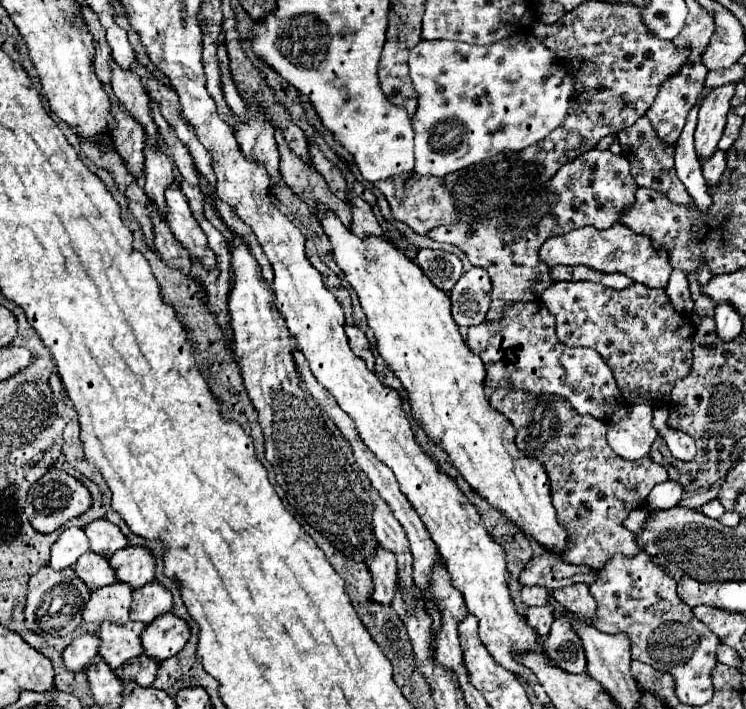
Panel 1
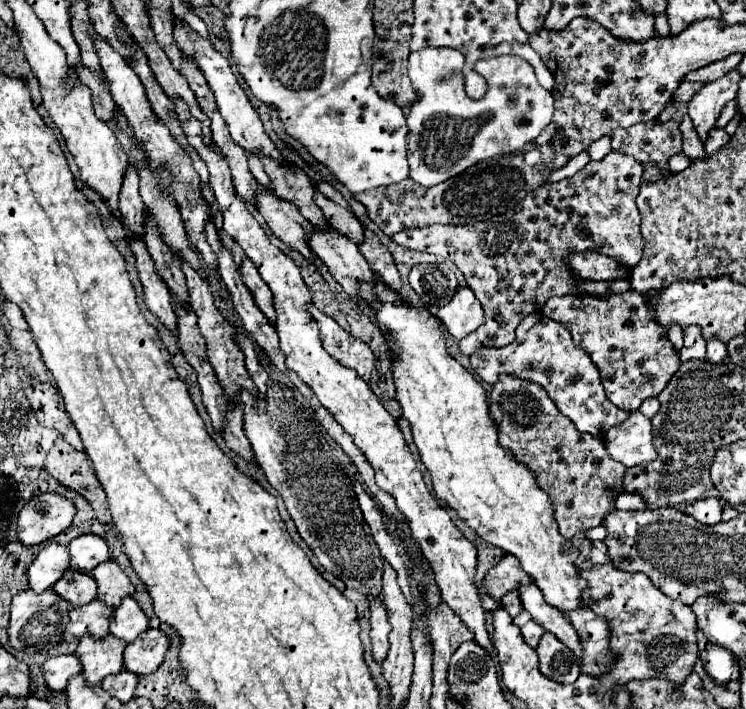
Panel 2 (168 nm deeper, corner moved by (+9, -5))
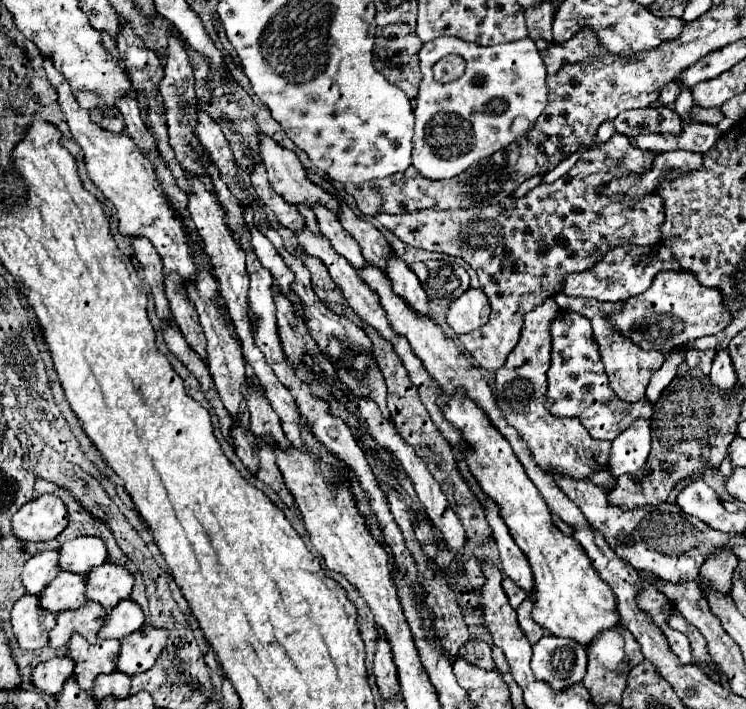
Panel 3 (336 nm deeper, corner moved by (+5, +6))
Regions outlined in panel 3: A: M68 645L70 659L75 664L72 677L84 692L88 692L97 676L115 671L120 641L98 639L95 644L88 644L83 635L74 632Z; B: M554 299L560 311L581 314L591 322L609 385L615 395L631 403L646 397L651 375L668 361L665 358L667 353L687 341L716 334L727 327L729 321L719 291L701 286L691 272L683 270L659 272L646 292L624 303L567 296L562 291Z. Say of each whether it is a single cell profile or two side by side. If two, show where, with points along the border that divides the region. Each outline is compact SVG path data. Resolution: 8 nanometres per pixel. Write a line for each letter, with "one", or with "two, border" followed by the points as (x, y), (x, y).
A: one
B: two, border (624, 303), (607, 317), (612, 328), (640, 348), (655, 349), (664, 355)

